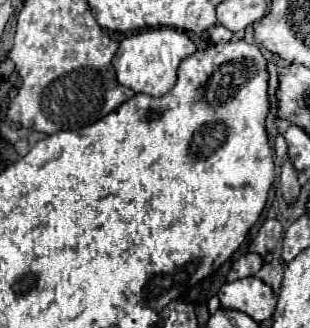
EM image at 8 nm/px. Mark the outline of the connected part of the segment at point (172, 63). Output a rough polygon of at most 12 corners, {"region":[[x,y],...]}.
{"region":[[146,29],[112,59],[134,93],[162,97],[196,45],[184,31]]}

